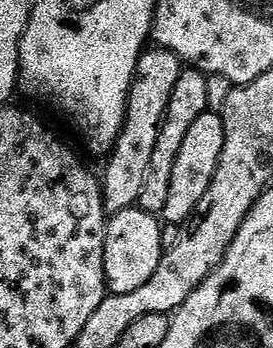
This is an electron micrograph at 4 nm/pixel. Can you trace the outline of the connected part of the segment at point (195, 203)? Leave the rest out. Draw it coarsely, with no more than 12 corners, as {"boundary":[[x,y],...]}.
{"boundary":[[200,115],[175,152],[165,224],[191,220],[223,148],[223,118]]}

